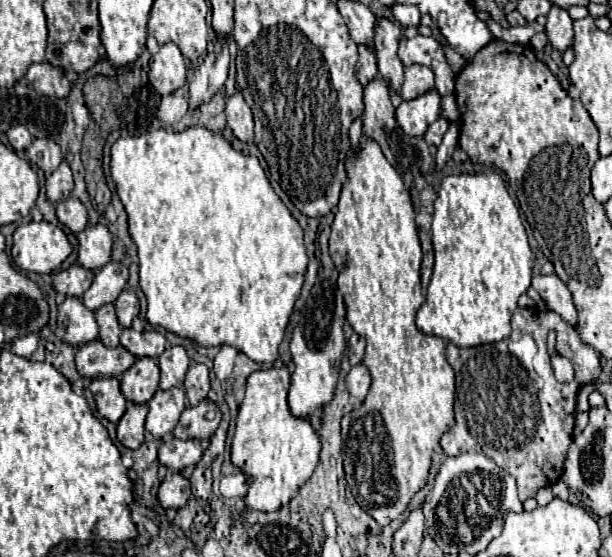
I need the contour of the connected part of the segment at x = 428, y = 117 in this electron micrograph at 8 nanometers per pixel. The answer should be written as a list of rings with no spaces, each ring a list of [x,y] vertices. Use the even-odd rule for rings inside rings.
[[[430,90],[414,100],[402,100],[396,108],[396,122],[408,136],[424,136],[426,128],[440,118],[440,94]]]

